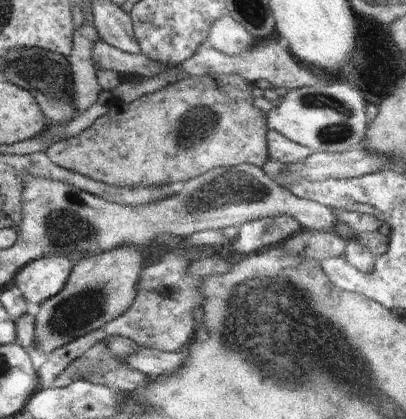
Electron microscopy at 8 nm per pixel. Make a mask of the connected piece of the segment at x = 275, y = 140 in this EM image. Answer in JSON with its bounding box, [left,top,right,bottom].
[266,130,312,166]

